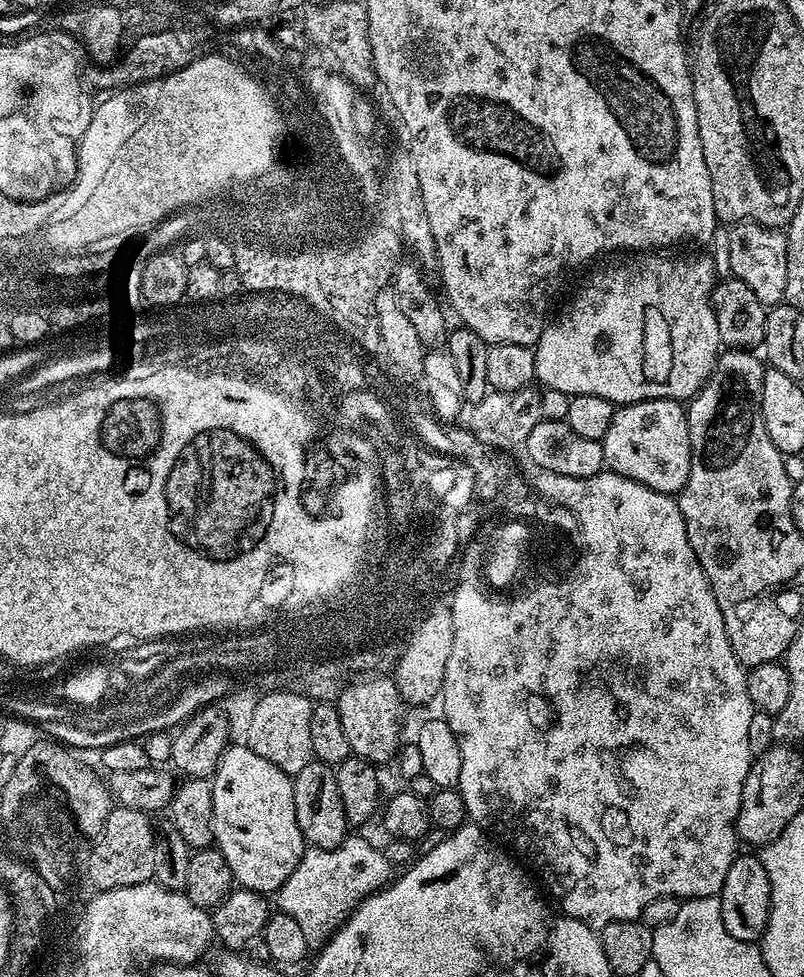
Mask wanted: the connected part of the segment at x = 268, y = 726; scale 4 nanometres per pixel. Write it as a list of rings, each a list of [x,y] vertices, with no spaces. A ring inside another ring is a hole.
[[[269,691],[266,694],[252,710],[244,738],[246,746],[289,776],[296,775],[314,758],[310,741],[310,714],[313,701],[288,693]]]

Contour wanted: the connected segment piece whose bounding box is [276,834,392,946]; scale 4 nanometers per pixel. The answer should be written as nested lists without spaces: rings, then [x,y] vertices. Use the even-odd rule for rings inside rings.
[[[350,834],[338,847],[307,847],[294,873],[276,893],[277,907],[301,927],[310,946],[323,945],[353,909],[367,896],[385,887],[391,879],[392,865],[383,851],[366,839]]]

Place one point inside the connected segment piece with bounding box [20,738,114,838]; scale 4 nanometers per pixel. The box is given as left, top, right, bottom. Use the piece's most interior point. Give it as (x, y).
(91, 802)

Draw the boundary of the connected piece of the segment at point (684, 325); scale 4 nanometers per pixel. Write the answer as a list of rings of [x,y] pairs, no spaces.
[[[628,254],[625,260],[616,260],[613,264],[604,264],[588,281],[584,284],[584,289],[577,294],[572,300],[572,305],[557,318],[556,321],[549,323],[544,329],[544,333],[540,336],[539,342],[534,346],[536,354],[536,380],[543,385],[544,388],[553,388],[554,390],[562,390],[568,396],[581,396],[582,394],[594,394],[598,398],[606,398],[614,406],[623,406],[626,404],[637,404],[643,400],[678,400],[687,402],[695,396],[700,387],[708,380],[708,375],[712,373],[712,367],[716,364],[716,358],[722,351],[722,345],[718,338],[718,322],[714,322],[714,310],[712,309],[712,286],[718,279],[716,268],[712,265],[712,260],[708,256],[688,256],[685,260],[671,260],[668,254]]]

